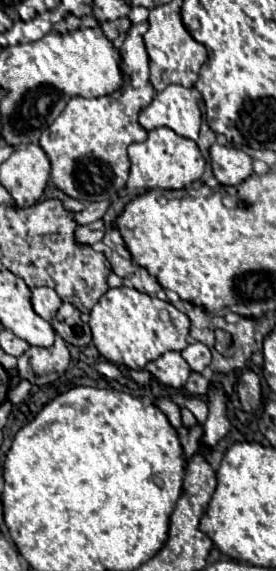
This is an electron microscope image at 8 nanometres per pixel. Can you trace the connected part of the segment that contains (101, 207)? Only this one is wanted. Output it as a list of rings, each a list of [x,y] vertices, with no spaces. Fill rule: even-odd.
[[[103,200],[103,202],[93,202],[93,204],[89,204],[83,212],[77,212],[75,214],[75,218],[77,218],[77,224],[91,224],[91,222],[95,222],[95,220],[99,220],[107,210],[109,210],[109,206],[111,206],[111,200]]]

